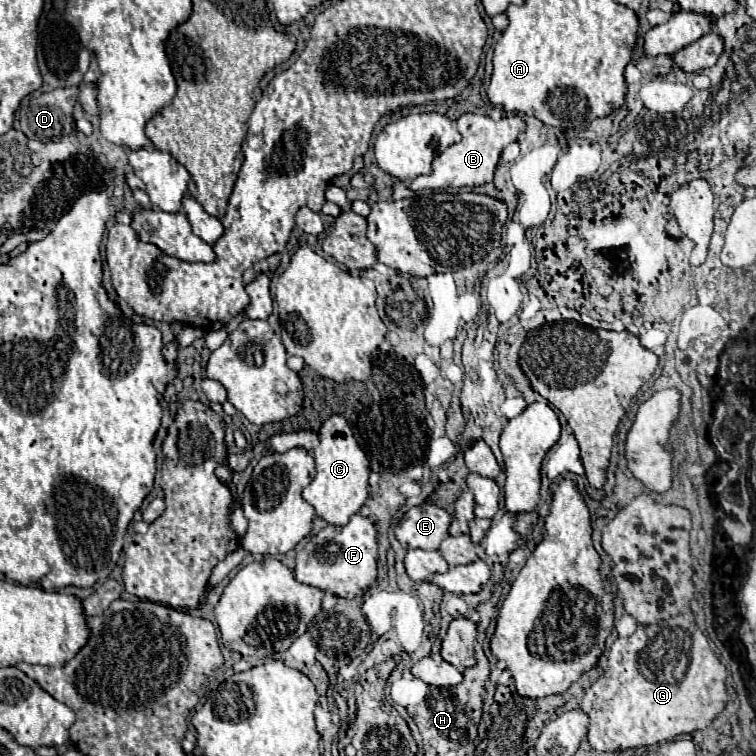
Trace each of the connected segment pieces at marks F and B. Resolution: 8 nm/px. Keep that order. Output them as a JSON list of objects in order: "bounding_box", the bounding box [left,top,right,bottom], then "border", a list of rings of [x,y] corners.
[{"bounding_box":[294,514,378,598],"border":[[[354,514],[346,526],[328,524],[316,536],[312,536],[302,552],[296,556],[294,576],[302,584],[316,586],[324,592],[332,592],[342,598],[356,598],[362,590],[370,588],[376,578],[376,560],[378,560],[378,532],[370,518]]]},{"bounding_box":[408,114,526,190],"border":[[[464,114],[456,120],[456,128],[462,134],[462,140],[458,144],[452,144],[450,148],[446,148],[442,154],[438,154],[432,162],[432,174],[416,178],[412,182],[408,182],[408,186],[412,190],[424,190],[424,188],[462,188],[462,186],[482,186],[486,182],[492,182],[494,178],[494,170],[498,164],[498,158],[502,154],[502,150],[516,142],[518,134],[524,132],[526,122],[512,114],[512,116],[504,116],[498,122],[492,120],[490,116],[480,116],[480,114]]]}]

